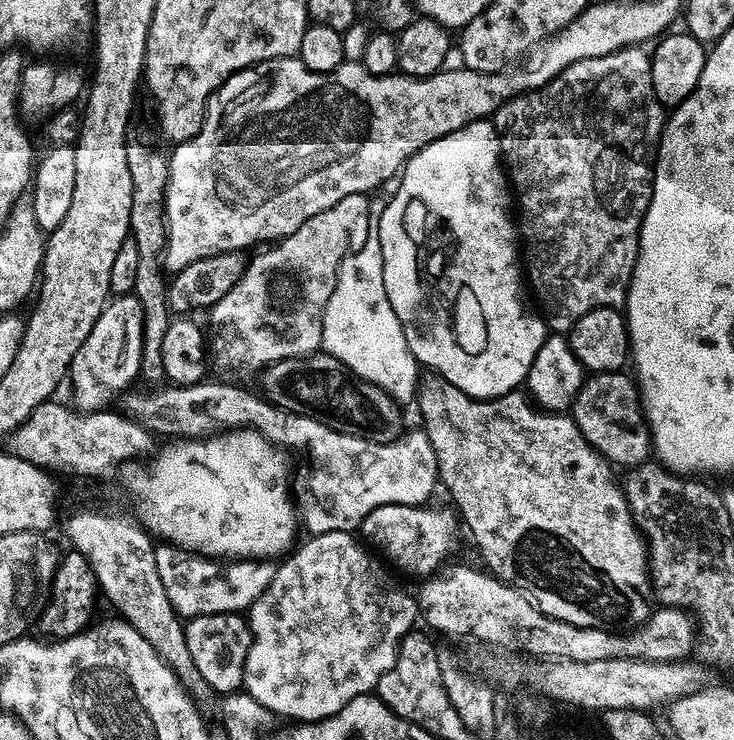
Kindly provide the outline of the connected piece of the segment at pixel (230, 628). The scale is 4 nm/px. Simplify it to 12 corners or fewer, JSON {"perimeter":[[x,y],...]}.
{"perimeter":[[239,612],[184,624],[205,685],[239,693],[252,628]]}

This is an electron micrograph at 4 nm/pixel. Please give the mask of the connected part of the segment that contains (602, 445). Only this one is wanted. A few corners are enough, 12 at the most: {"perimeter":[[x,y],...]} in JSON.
{"perimeter":[[627,371],[597,372],[572,421],[609,464],[635,469],[652,434]]}

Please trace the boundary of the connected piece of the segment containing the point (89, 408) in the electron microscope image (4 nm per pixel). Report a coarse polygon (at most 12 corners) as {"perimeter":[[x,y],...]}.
{"perimeter":[[136,295],[109,299],[70,369],[81,412],[117,403],[140,376]]}

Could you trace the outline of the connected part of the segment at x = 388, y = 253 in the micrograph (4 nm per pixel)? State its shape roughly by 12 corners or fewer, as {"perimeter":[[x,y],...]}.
{"perimeter":[[491,119],[418,149],[379,209],[417,365],[474,400],[550,329]]}

